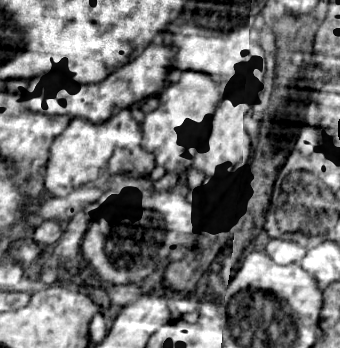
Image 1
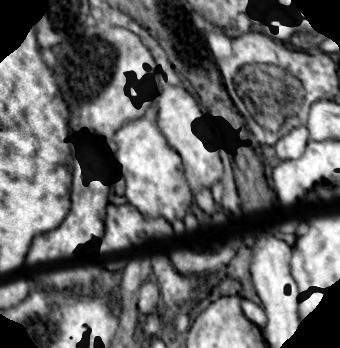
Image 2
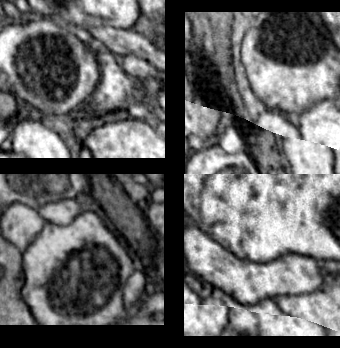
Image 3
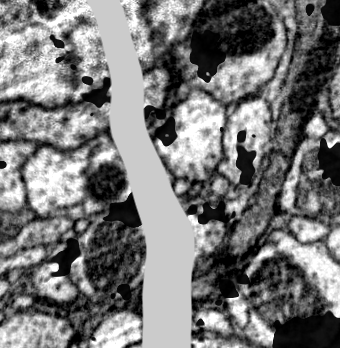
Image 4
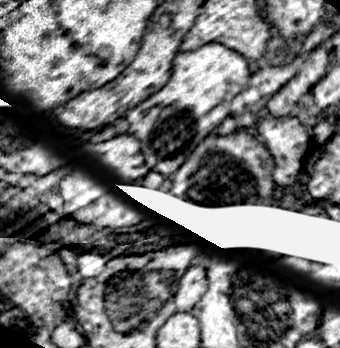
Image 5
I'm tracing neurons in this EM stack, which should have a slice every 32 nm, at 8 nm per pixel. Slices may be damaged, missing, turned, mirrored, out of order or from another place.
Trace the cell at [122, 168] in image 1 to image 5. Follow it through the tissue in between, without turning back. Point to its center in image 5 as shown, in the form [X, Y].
[197, 96]

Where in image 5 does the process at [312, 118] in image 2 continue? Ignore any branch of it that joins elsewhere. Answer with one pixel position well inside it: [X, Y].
[178, 336]

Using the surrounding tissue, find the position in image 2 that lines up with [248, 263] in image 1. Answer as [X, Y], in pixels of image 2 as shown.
[280, 182]

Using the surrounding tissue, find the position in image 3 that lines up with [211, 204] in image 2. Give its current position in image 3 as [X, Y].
[154, 181]

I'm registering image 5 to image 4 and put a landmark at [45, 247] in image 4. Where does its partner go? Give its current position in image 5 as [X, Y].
[267, 108]

